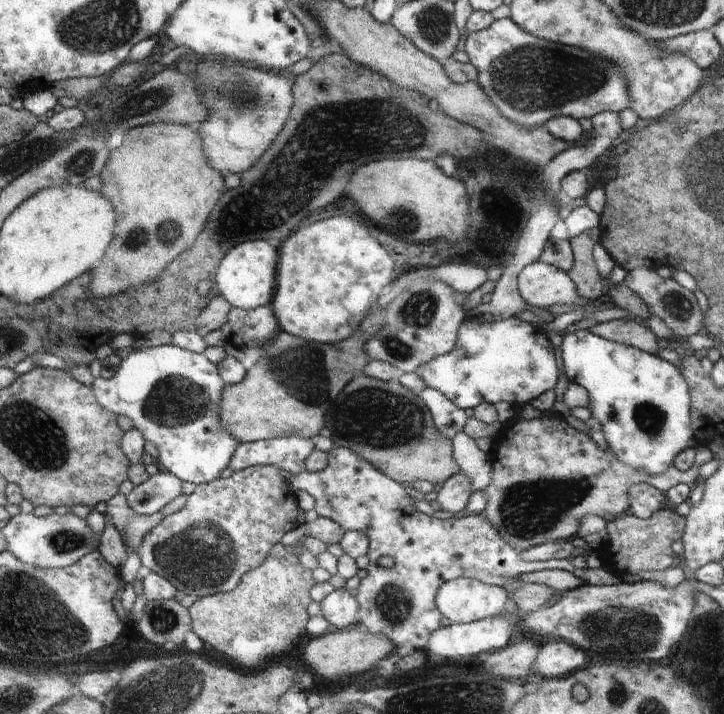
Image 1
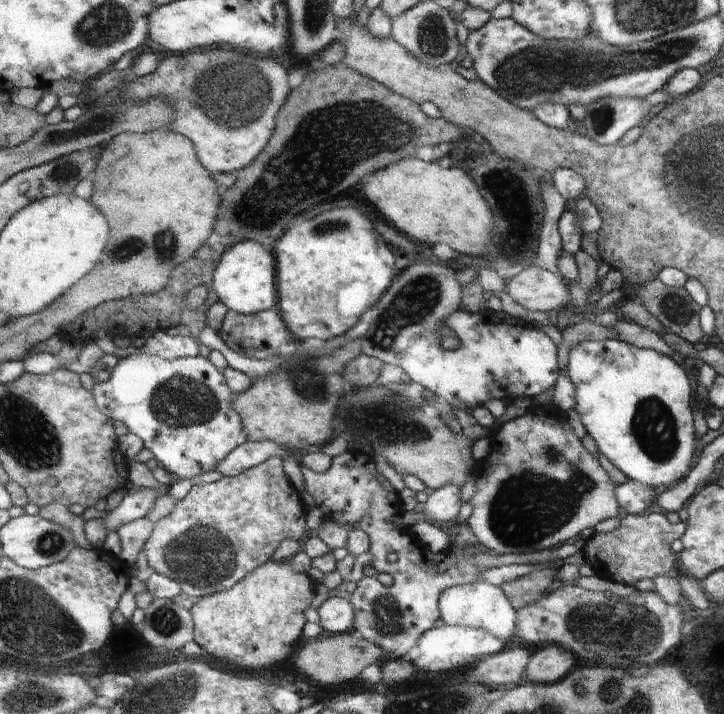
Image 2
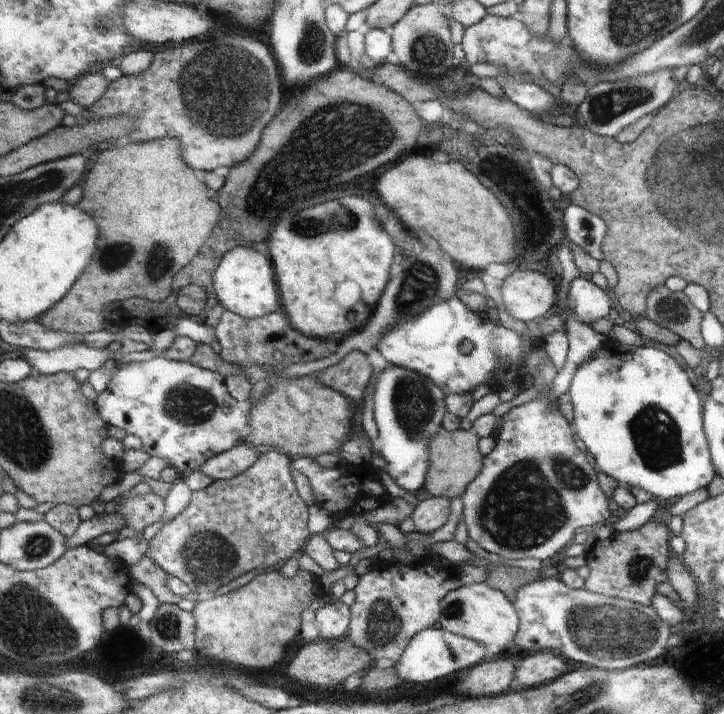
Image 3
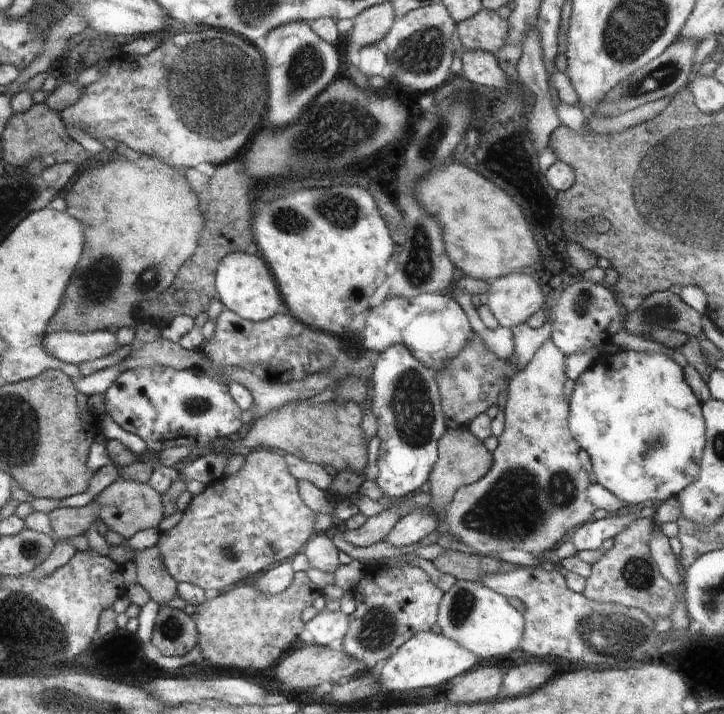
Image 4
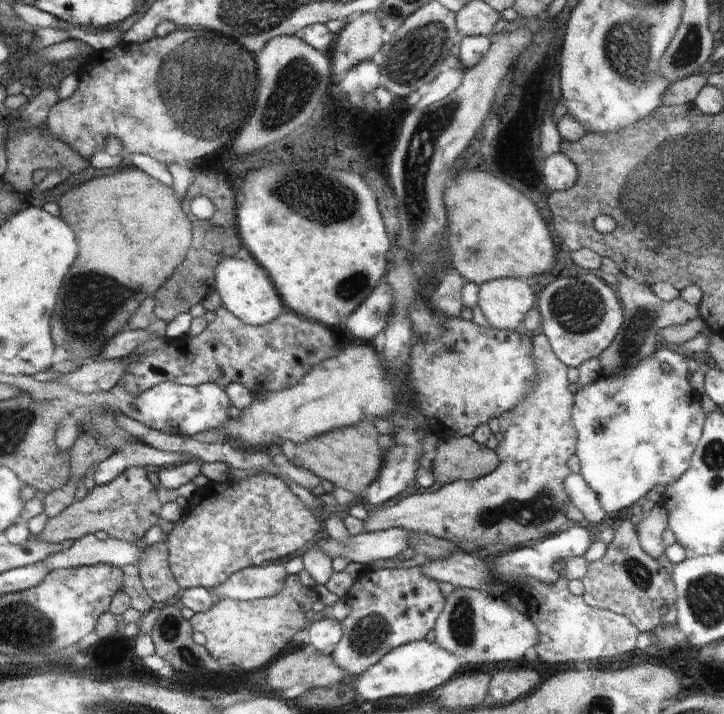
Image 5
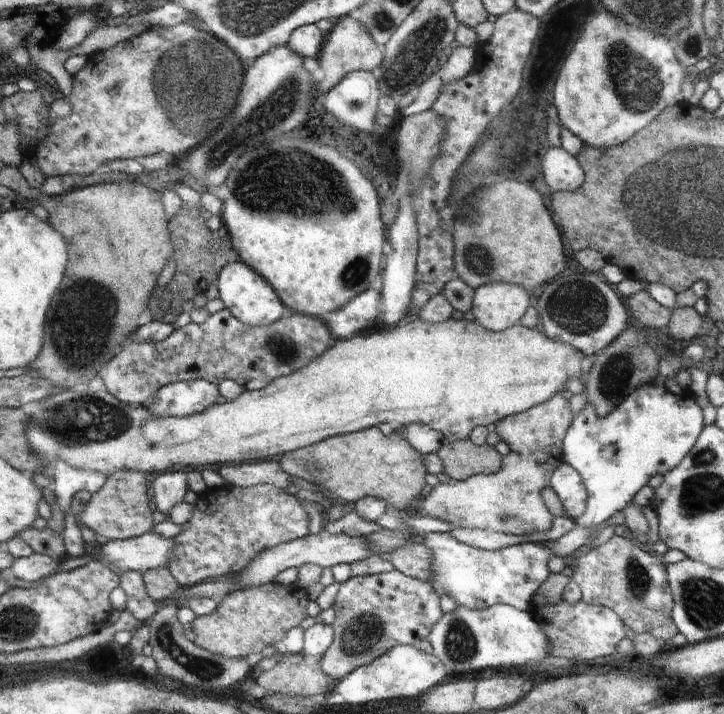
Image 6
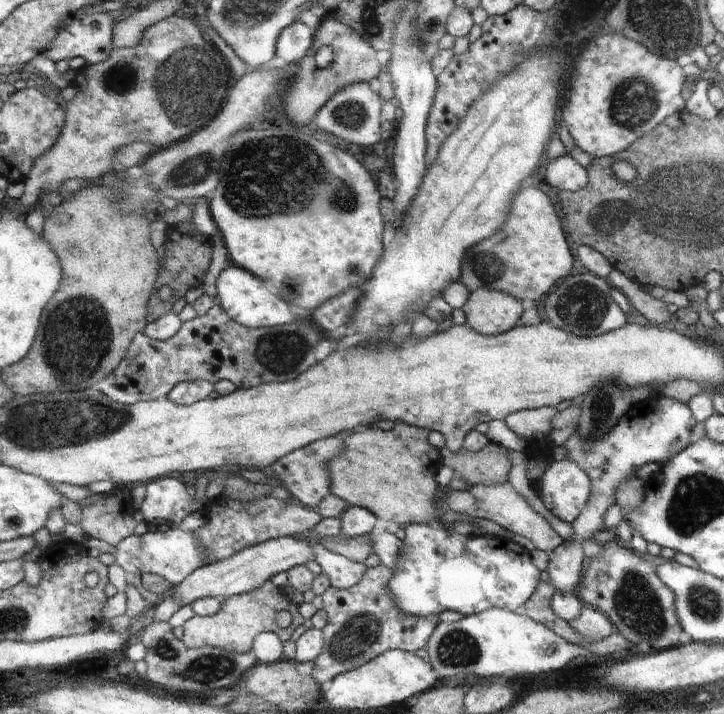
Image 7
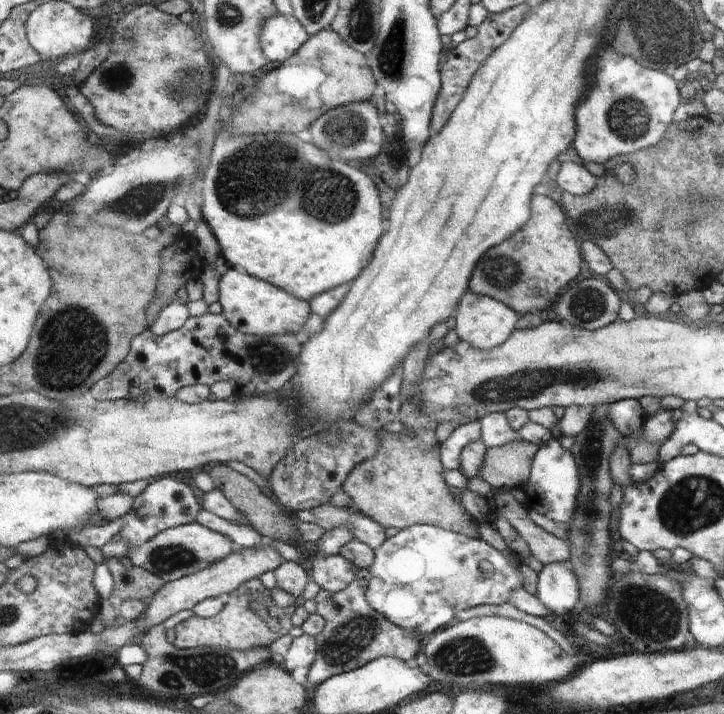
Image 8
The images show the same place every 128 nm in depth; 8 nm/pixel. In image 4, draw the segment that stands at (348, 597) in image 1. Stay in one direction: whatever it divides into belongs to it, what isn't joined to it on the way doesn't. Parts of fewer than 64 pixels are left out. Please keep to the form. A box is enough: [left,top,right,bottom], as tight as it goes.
[305,610,349,647]

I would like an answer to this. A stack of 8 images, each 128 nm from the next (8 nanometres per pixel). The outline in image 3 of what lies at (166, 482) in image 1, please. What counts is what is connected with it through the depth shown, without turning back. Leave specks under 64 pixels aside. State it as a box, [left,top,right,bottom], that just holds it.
[69,512,125,548]

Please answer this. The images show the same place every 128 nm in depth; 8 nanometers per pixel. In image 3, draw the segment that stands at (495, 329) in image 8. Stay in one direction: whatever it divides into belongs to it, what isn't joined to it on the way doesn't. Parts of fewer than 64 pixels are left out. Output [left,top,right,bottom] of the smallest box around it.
[503,269,556,322]

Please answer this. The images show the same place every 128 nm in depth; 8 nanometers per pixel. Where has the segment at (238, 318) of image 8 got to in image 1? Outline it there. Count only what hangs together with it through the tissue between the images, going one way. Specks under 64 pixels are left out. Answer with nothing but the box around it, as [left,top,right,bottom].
[216,240,278,309]

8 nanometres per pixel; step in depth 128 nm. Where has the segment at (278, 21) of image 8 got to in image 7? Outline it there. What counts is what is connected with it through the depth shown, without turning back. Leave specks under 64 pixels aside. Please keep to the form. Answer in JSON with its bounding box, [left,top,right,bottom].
[275,20,315,63]

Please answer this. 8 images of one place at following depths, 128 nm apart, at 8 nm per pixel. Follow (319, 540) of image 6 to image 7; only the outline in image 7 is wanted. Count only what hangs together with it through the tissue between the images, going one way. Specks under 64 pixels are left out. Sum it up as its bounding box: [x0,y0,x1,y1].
[170,537,315,605]

